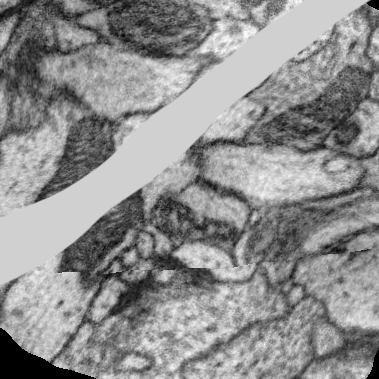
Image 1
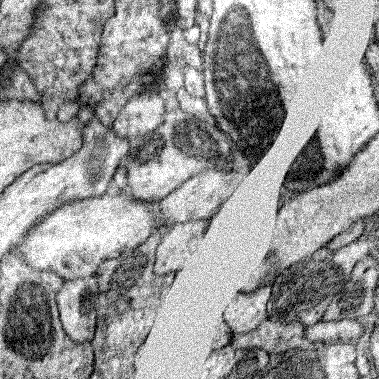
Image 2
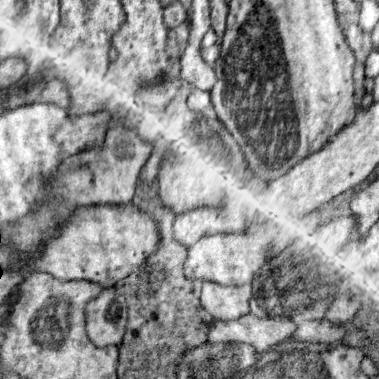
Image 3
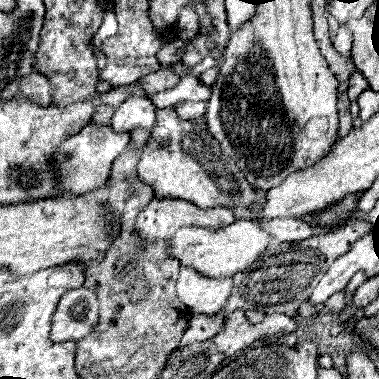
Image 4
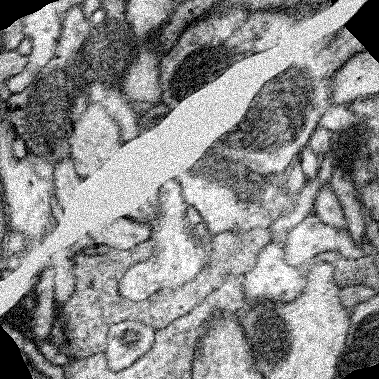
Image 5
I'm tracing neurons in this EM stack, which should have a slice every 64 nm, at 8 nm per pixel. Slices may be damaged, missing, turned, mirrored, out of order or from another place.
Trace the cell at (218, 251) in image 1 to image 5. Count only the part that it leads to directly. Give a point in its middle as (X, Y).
(313, 237)

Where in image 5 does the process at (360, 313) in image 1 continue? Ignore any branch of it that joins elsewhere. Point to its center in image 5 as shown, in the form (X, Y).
(298, 342)

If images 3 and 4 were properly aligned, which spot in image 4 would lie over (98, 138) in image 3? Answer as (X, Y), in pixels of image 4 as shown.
(72, 133)

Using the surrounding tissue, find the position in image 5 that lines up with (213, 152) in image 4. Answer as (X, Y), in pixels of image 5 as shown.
(244, 173)

